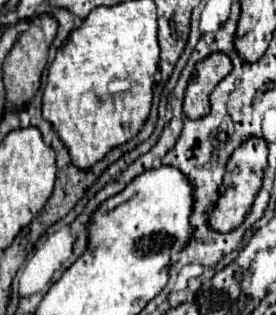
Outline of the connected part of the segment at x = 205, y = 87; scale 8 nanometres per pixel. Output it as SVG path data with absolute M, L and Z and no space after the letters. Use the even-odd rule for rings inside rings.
M212 53L194 67L194 75L184 93L184 115L188 119L200 119L208 113L208 93L232 71L232 63L224 53Z

